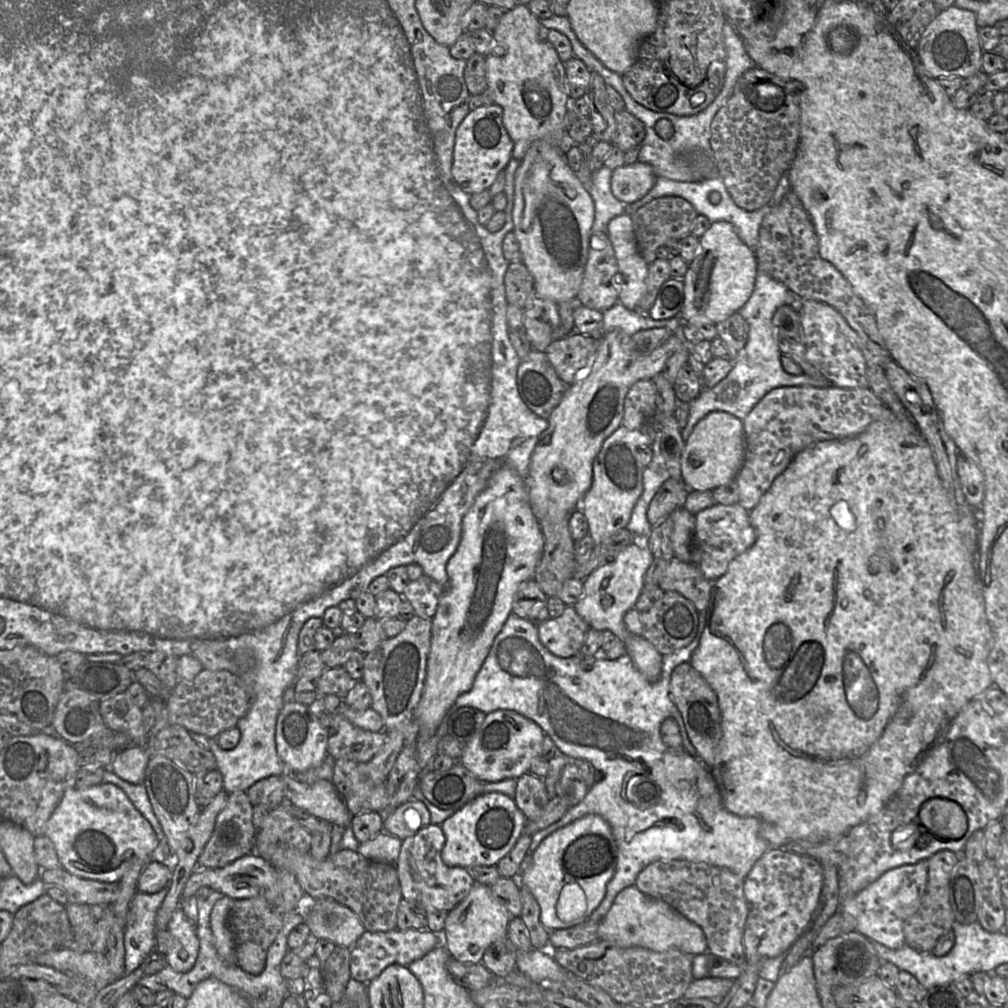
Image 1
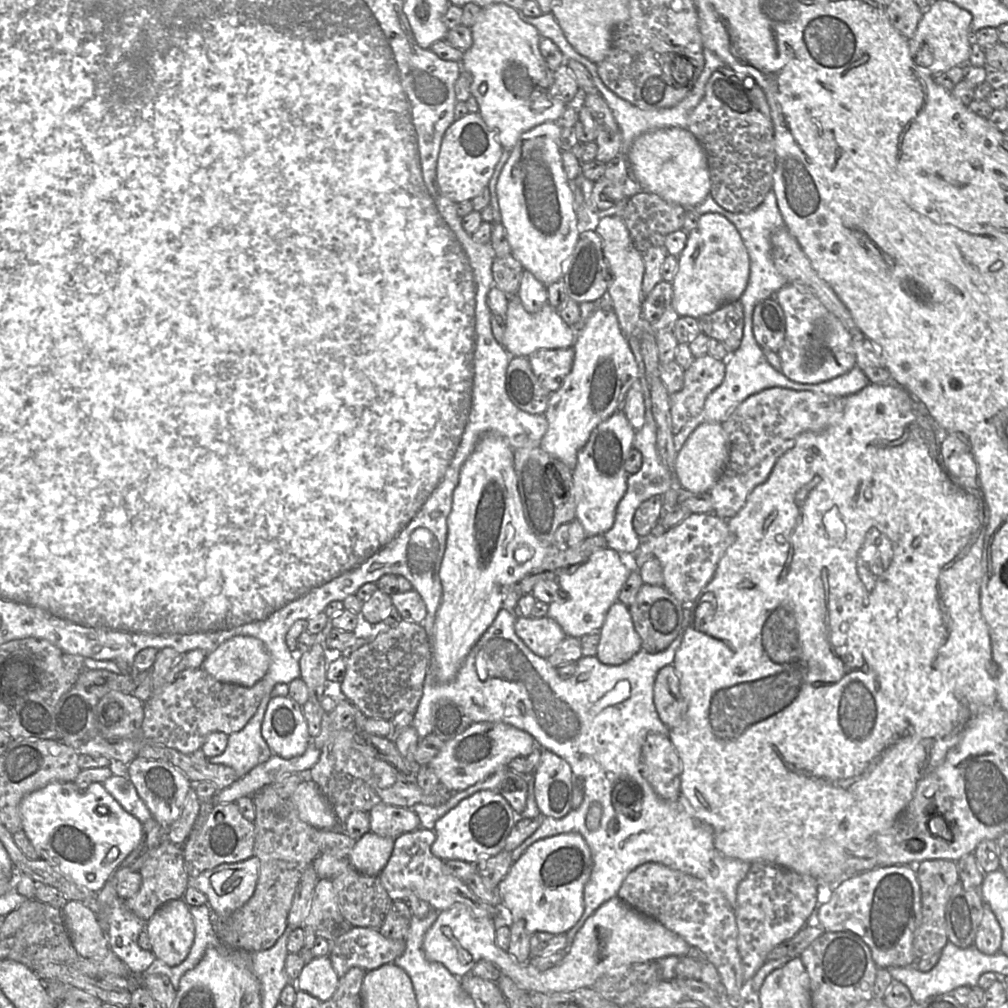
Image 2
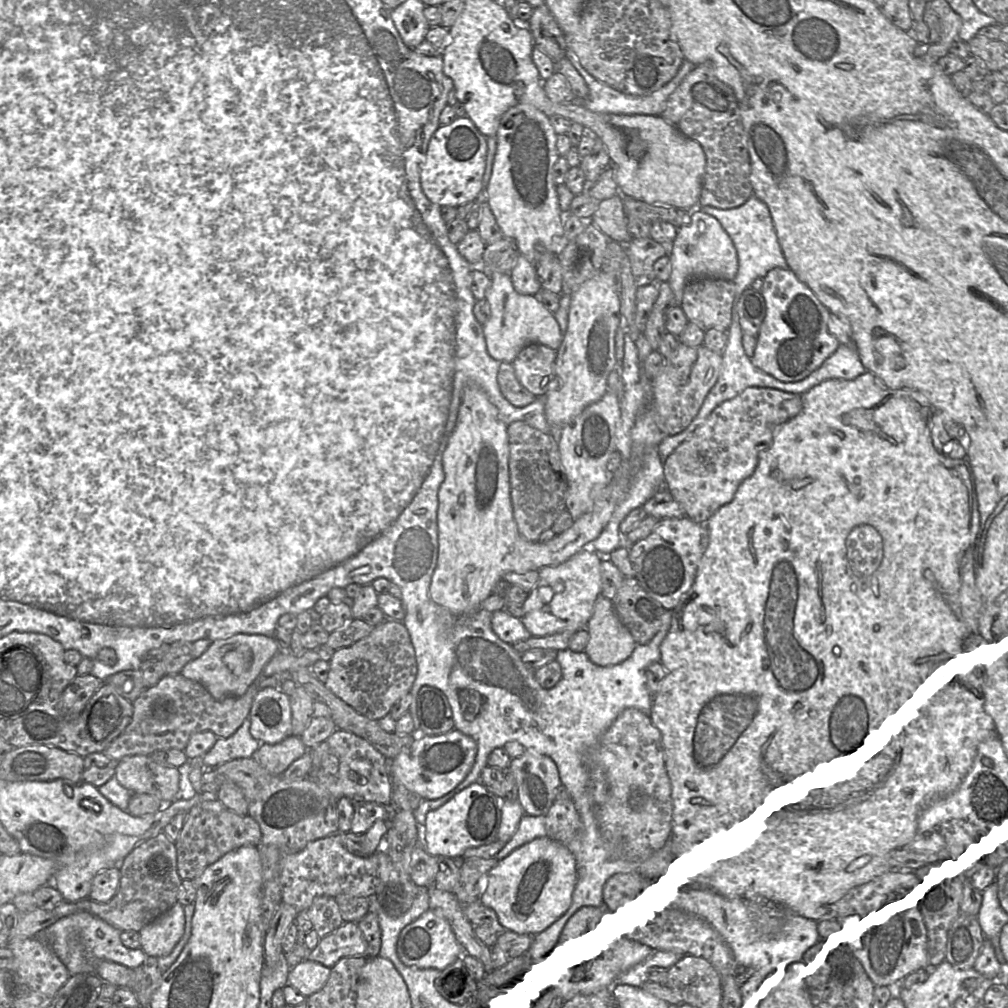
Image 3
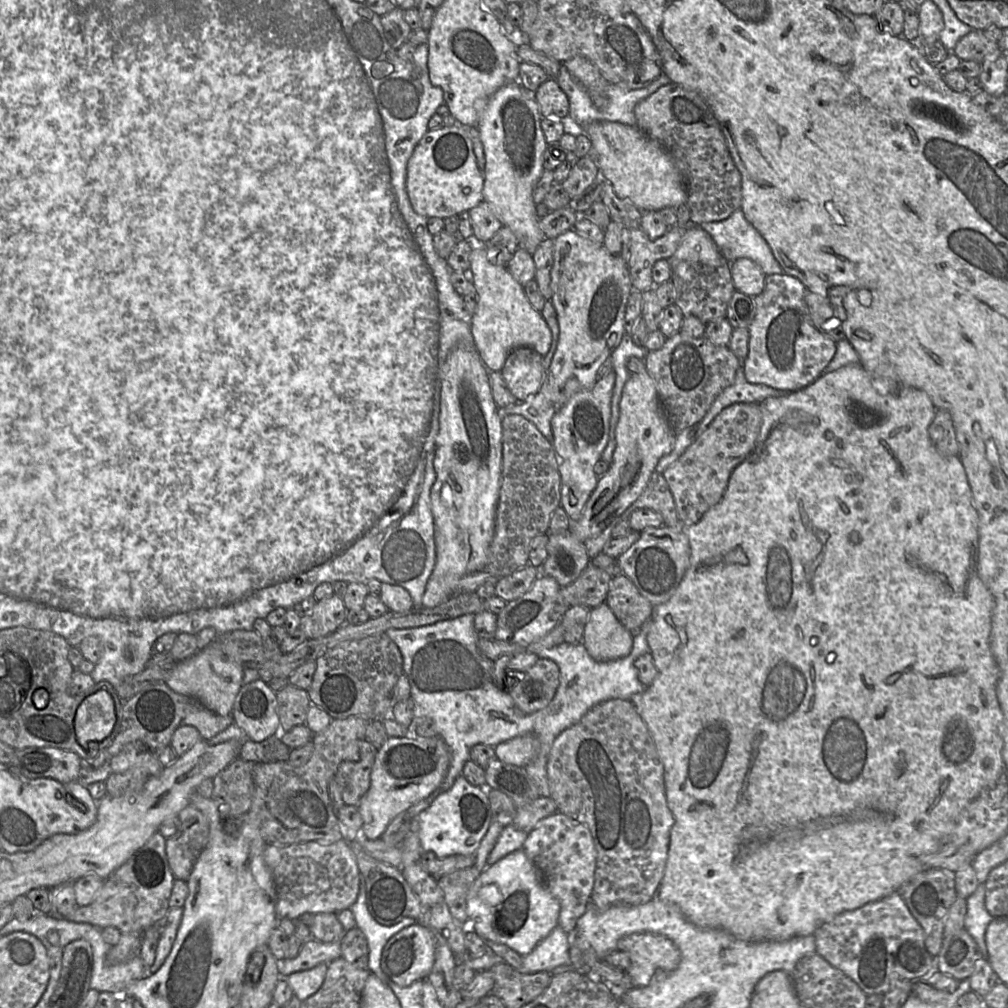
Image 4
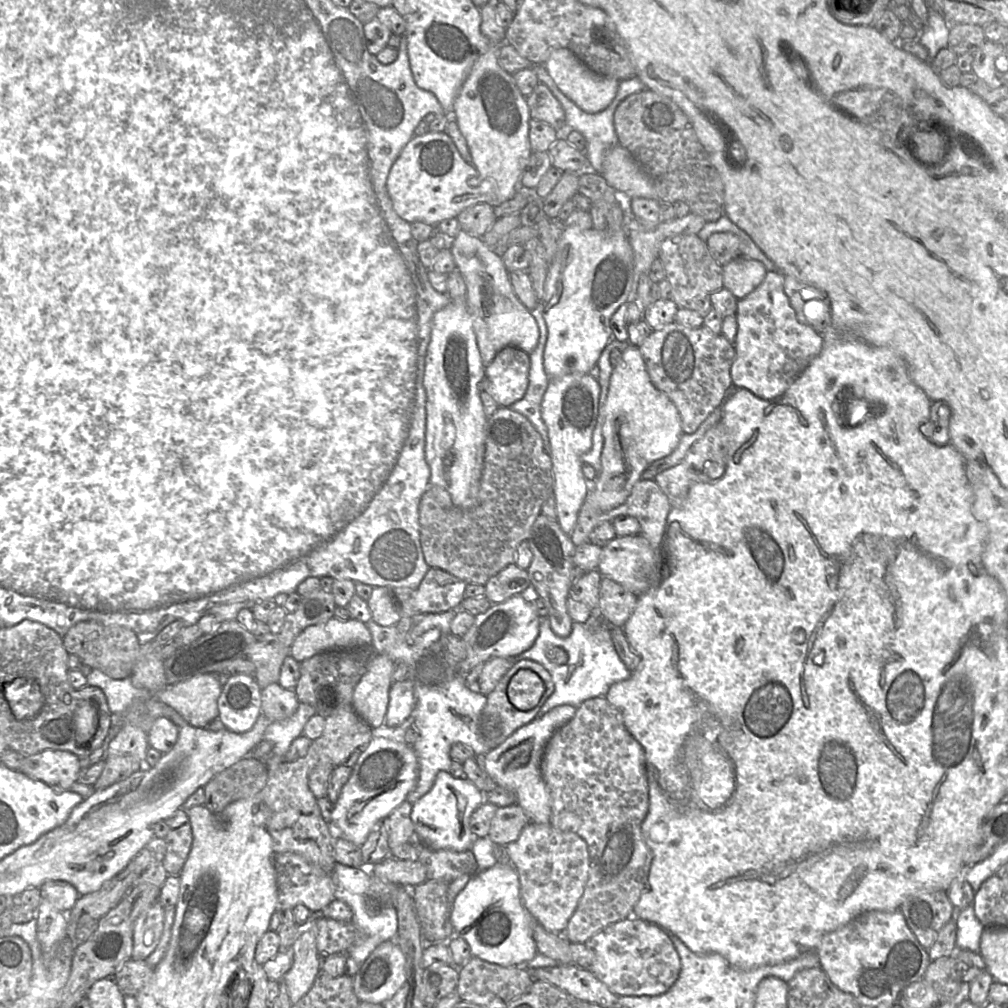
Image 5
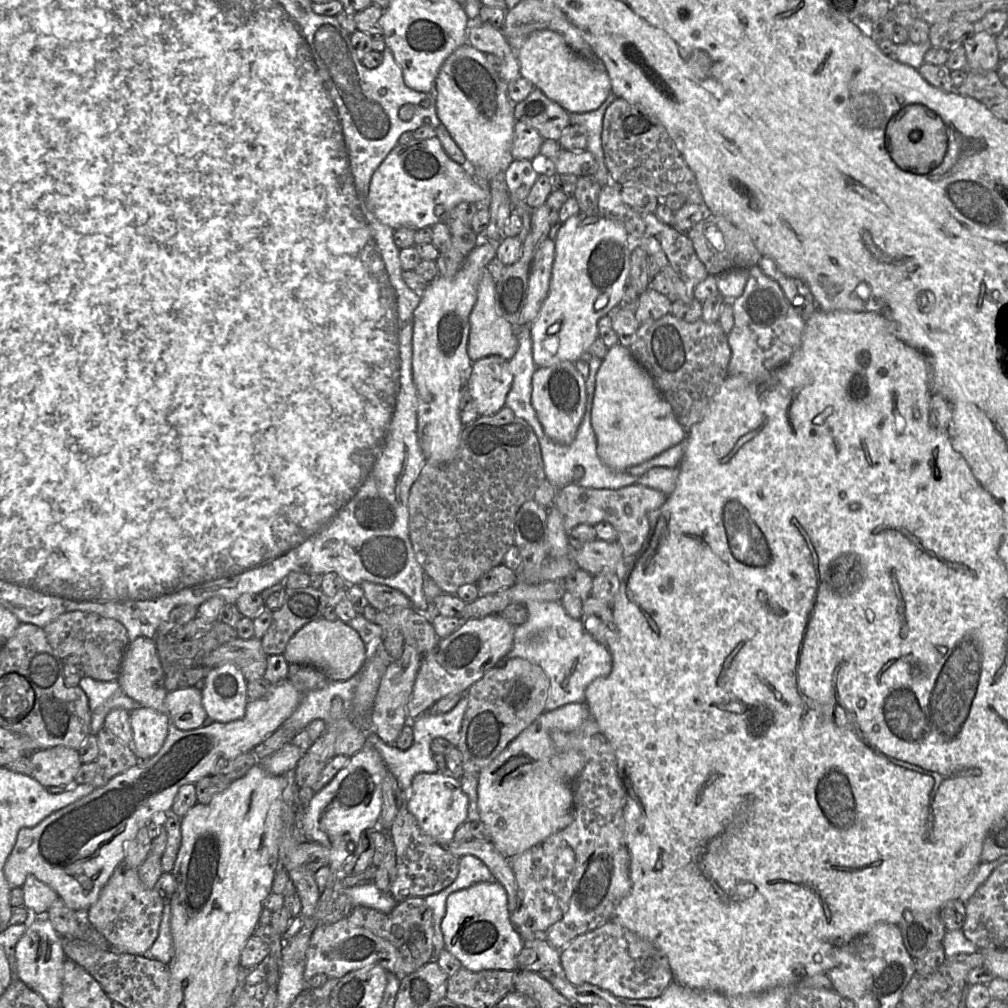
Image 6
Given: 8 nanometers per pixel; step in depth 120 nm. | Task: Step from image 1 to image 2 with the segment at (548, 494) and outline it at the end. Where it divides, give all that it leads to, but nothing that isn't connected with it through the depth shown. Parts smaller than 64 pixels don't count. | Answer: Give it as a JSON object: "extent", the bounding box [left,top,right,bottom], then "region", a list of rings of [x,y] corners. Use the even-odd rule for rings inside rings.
{"extent":[539,304,640,470],"region":[[[610,304],[598,307],[575,330],[573,366],[562,386],[551,393],[544,414],[548,428],[539,445],[571,470],[575,468],[578,452],[591,432],[620,410],[628,390],[640,377],[628,338],[621,332],[617,315]]]}

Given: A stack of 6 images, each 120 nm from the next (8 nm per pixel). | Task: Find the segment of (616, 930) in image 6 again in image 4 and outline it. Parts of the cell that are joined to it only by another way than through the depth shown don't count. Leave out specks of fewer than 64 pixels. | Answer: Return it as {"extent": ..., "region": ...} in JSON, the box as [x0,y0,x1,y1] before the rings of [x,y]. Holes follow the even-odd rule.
{"extent":[616,932,680,987],"region":[[[649,932],[621,938],[616,950],[629,957],[625,971],[633,987],[647,986],[659,974],[675,971],[680,962],[680,952],[670,939]]]}

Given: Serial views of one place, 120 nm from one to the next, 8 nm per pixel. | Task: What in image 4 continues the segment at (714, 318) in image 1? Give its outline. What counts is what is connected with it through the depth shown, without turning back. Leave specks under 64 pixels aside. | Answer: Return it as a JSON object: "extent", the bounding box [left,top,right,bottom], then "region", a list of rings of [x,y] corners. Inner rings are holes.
{"extent":[668,225,728,267],"region":[[[690,225],[684,230],[680,246],[668,260],[671,267],[681,261],[699,262],[713,267],[728,263],[712,237],[698,225]]]}

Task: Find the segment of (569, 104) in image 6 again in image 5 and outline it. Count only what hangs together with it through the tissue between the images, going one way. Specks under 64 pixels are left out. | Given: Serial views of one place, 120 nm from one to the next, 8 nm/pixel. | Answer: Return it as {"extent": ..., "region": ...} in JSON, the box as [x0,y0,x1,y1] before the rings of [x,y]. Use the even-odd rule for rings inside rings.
{"extent":[543,48,618,114],"region":[[[567,48],[552,51],[543,66],[559,90],[586,113],[594,114],[605,110],[616,95],[618,80],[597,74]]]}

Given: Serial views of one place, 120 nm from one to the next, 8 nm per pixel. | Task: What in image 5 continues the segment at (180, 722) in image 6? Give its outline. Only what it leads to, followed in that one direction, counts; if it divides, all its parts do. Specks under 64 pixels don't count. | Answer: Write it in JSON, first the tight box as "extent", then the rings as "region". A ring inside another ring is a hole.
{"extent":[153,673,222,728],"region":[[[204,673],[167,685],[153,695],[177,711],[191,726],[206,728],[219,716],[218,699],[222,688],[217,674]]]}

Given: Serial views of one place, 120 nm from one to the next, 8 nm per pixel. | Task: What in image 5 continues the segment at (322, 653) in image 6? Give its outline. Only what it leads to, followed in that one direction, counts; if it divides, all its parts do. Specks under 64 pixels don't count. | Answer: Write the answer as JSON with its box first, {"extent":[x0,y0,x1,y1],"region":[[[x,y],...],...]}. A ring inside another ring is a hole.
{"extent":[290,618,372,663],"region":[[[331,618],[302,631],[290,647],[290,656],[301,663],[324,651],[371,646],[372,636],[366,623]]]}

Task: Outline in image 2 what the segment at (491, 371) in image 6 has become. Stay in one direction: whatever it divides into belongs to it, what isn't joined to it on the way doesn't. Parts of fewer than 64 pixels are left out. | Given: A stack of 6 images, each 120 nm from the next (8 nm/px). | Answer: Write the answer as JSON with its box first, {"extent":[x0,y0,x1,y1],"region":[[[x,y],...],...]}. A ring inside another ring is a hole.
{"extent":[528,349,574,392],"region":[[[539,349],[528,359],[531,369],[541,384],[550,392],[558,390],[568,374],[574,361],[574,349]]]}

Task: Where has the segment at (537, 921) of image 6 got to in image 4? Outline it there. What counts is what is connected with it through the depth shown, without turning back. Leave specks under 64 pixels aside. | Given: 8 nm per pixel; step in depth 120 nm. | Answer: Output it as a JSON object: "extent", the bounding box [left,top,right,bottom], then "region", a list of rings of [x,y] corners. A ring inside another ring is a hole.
{"extent":[522,812,596,933],"region":[[[556,812],[541,819],[528,832],[522,849],[542,873],[545,884],[560,903],[558,926],[571,933],[588,907],[594,886],[596,850],[589,829],[567,815]]]}

